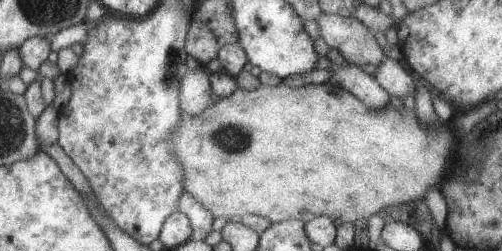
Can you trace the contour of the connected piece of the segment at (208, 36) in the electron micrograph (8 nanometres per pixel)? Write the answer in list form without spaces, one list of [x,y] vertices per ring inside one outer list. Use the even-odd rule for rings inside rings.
[[[192,19],[188,27],[185,50],[203,67],[219,56],[219,48],[215,33],[202,21]]]

